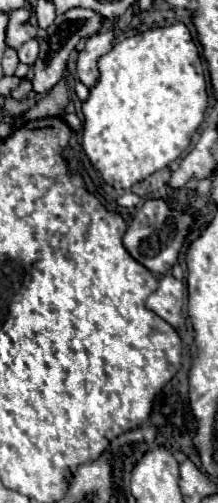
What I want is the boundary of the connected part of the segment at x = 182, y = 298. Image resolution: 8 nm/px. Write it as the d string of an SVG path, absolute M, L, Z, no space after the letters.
M165 275L159 281L157 291L153 291L145 303L147 309L157 313L165 319L171 327L183 329L183 315L181 309L186 302L187 293L185 284L173 275Z

